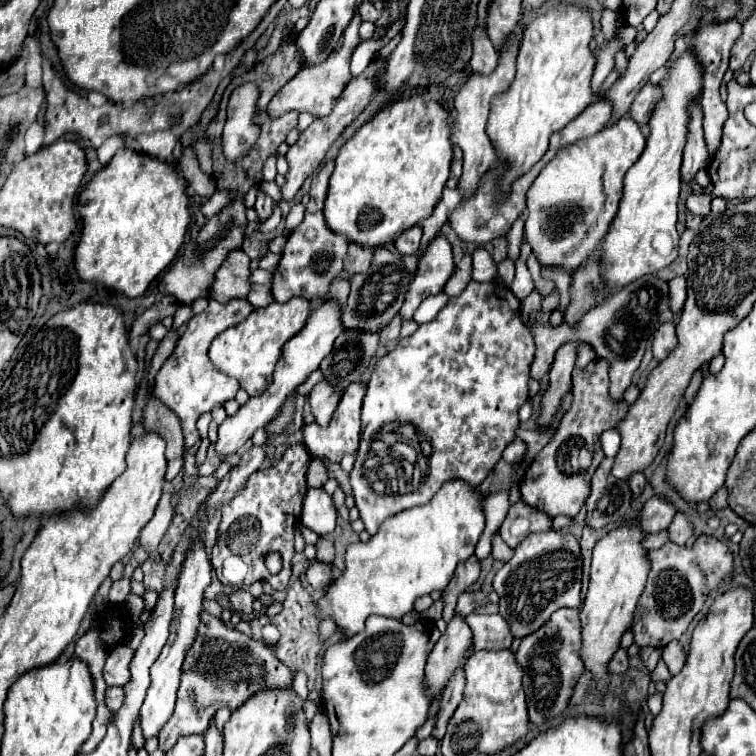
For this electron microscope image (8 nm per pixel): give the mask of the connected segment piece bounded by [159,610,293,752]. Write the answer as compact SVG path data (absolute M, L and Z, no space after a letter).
M203 610L197 642L193 642L189 654L185 654L185 666L181 666L175 712L159 734L159 748L167 752L181 736L203 734L219 708L235 710L255 692L263 688L289 688L291 682L291 670L277 660L267 642L253 640L251 636L241 634L233 626L223 624L217 616Z

